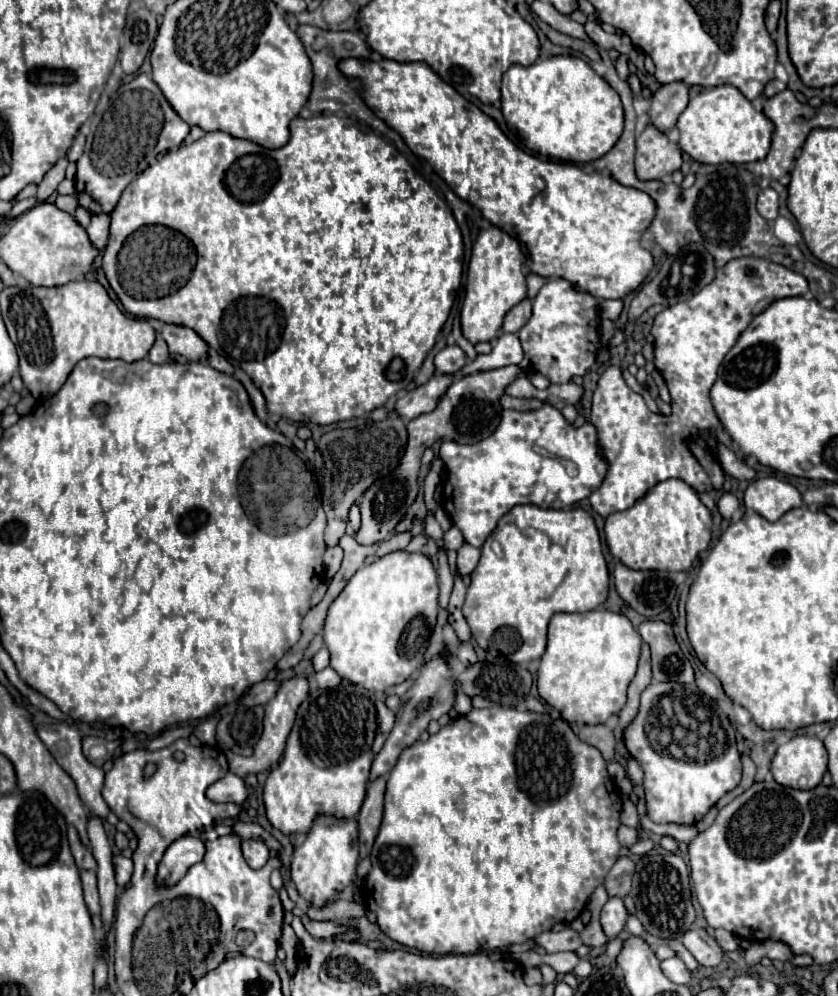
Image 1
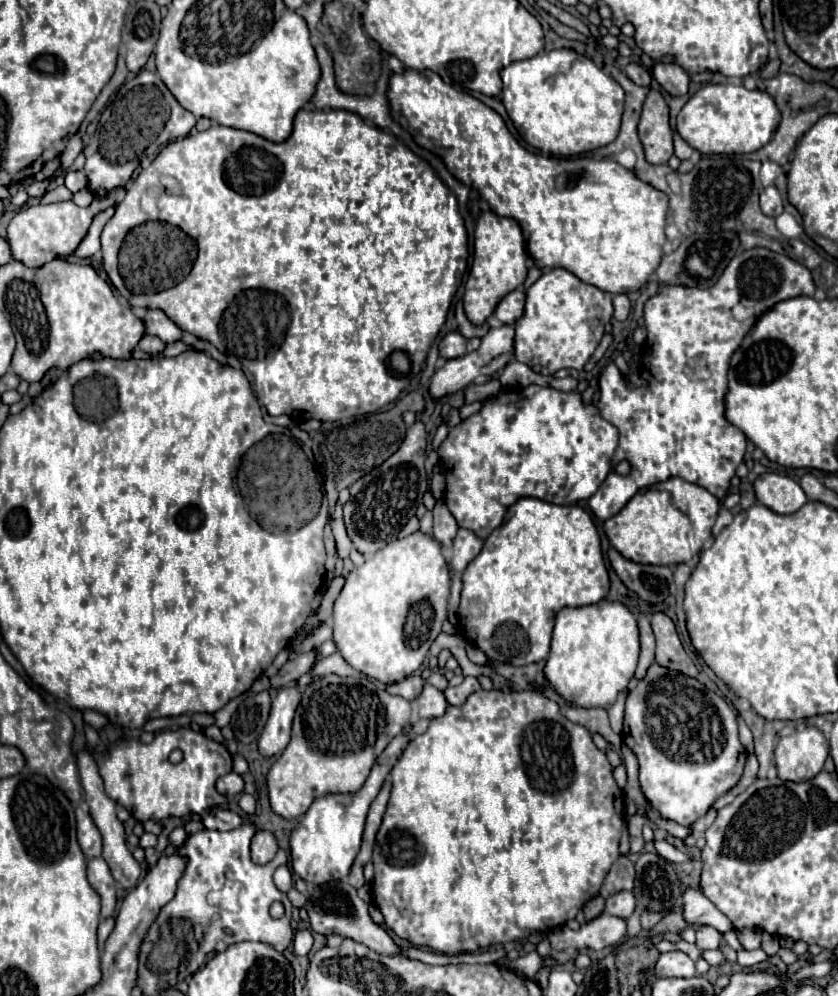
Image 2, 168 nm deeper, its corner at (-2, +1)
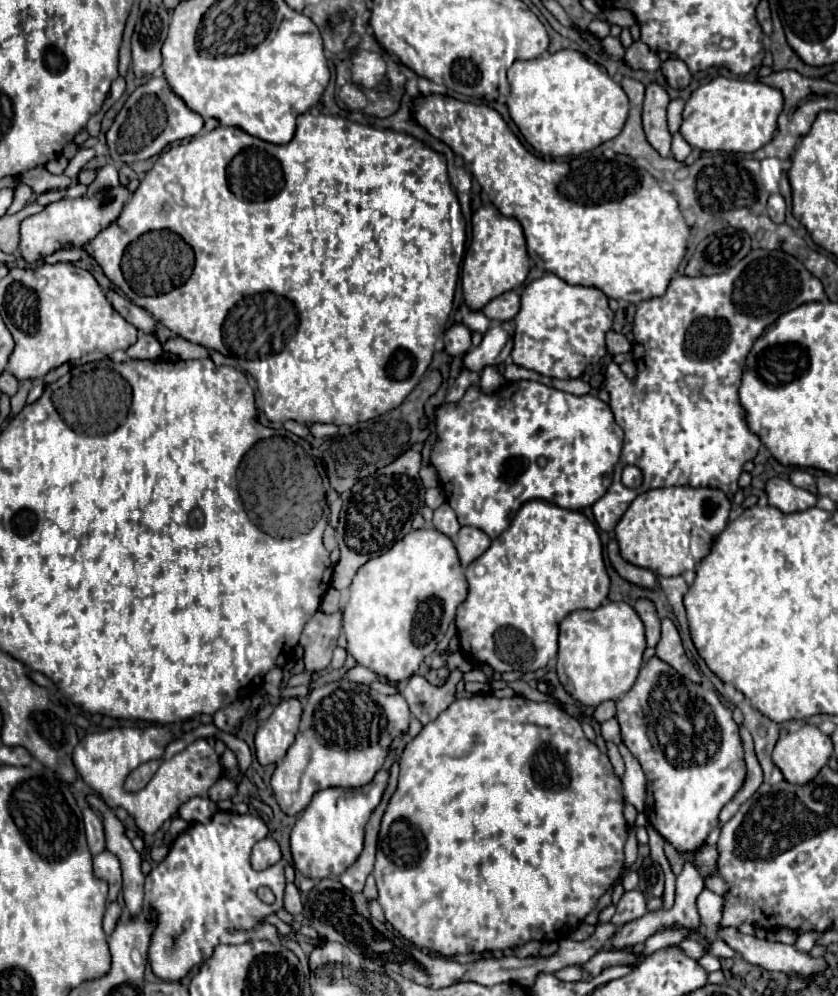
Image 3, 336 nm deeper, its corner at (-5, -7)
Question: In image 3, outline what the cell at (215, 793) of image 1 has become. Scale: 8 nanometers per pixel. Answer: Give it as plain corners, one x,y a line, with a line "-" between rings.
220,778
210,790
208,790
208,798
212,800
212,802
220,802
220,800
230,800
230,798
234,798
236,796
236,792
238,792
238,784
234,782
234,780
230,780
230,778

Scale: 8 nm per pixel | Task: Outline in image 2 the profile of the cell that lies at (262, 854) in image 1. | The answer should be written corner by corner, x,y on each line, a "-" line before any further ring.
259,830
251,840
251,860
255,864
267,864
277,854
277,850
277,840
267,830

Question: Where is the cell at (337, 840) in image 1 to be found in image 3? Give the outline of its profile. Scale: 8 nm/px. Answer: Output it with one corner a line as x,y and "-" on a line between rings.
380,770
372,782
358,790
346,788
326,788
314,794
308,808
298,818
290,834
294,868
306,878
338,878
362,852
364,826
382,800
382,792
388,784
388,770

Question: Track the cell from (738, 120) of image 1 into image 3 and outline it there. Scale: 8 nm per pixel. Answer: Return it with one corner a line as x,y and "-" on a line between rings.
720,76
692,92
684,108
680,134
690,146
704,152
752,154
772,140
782,112
782,102
782,94
776,88
760,82

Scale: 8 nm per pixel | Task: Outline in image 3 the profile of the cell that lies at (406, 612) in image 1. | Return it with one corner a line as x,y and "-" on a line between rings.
420,528
420,530
414,530
410,534
406,534
402,540
398,540
398,544
394,544
388,552
384,552
382,556
374,558
374,560
368,560
354,576
352,584
350,584
350,596
348,596
348,602
344,606
344,612
342,612
342,628
344,628
344,634
346,634
346,640
348,640
348,654
360,664
360,666
366,666
368,670
376,672
380,678
388,680
388,682
402,682
402,680
408,680
410,676
414,676
420,668
420,664
424,662
426,656
430,656
438,642
444,638
450,622
454,620
454,614
456,614
456,606
466,598
466,578
464,578
464,570
460,566
460,560
458,560
458,554
456,554
456,548
452,544
452,540
444,534
440,534
438,530
434,528

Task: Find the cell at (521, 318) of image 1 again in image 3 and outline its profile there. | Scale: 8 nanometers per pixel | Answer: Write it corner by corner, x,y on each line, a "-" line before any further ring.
506,292
506,294
494,298
482,312
490,320
510,322
520,312
520,296
518,296
518,292

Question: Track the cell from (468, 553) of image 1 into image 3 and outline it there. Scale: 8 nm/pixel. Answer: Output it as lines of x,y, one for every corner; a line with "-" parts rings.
470,526
460,528
458,536
454,538
454,546
460,556
462,568
466,568
470,562
474,562
478,556
482,556
482,552
486,552
490,542
492,540
478,528
470,528

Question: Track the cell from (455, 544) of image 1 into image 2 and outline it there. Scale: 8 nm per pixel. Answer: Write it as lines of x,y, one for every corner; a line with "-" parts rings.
437,500
435,508
433,508
433,536
445,548
451,548
453,546
453,538
457,534
457,528
459,528
457,520
449,512
449,508
441,500

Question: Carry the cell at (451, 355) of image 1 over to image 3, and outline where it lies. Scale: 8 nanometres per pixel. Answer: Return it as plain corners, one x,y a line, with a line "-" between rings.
456,324
444,334
444,350
450,356
464,356
470,350
470,330
464,324

